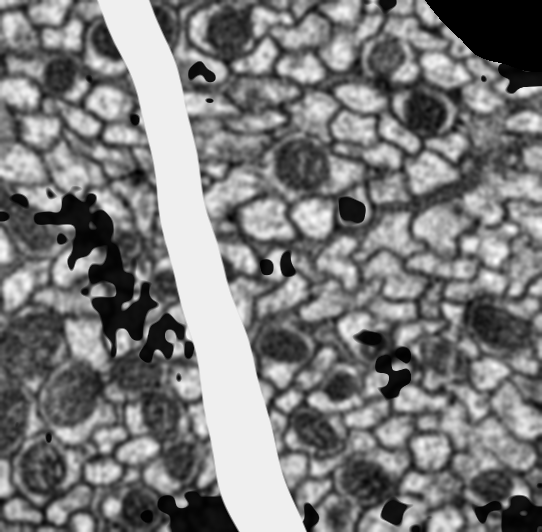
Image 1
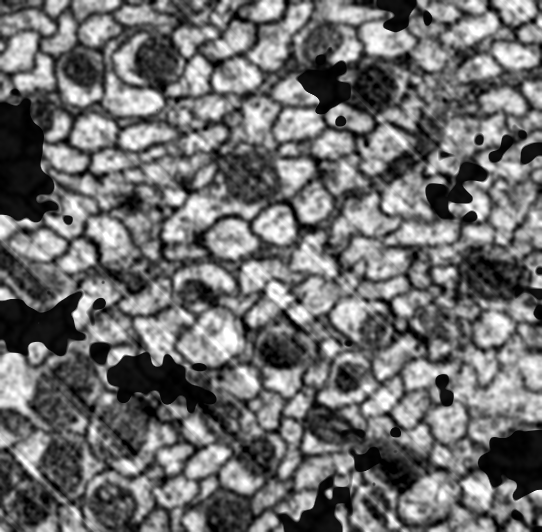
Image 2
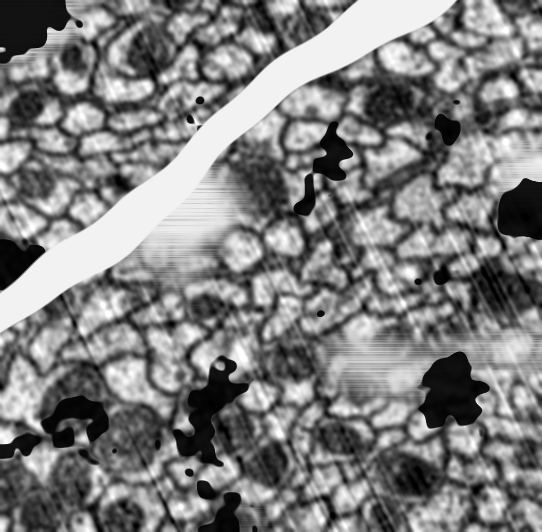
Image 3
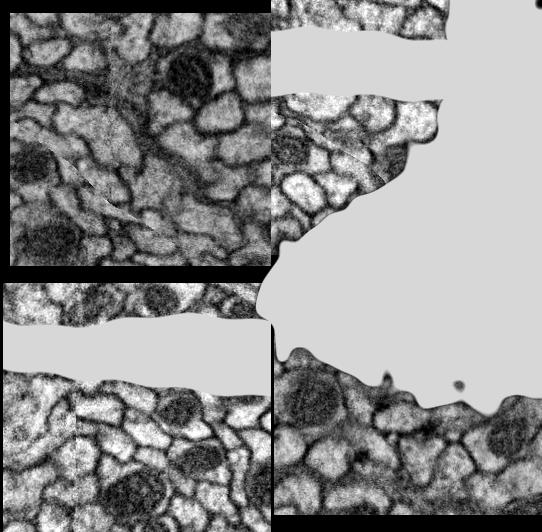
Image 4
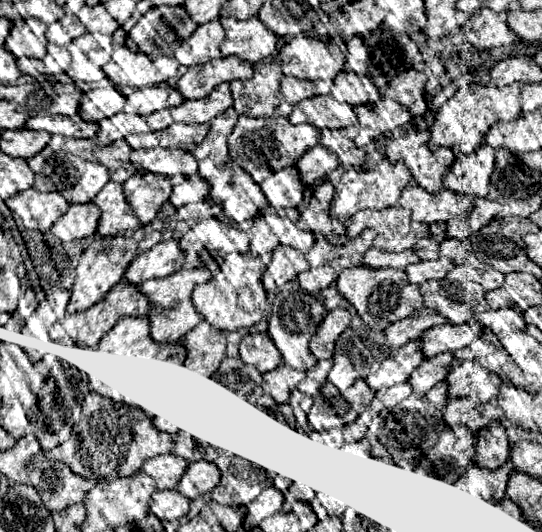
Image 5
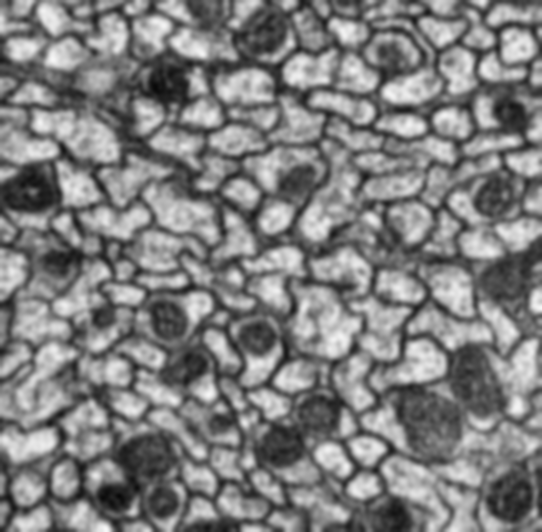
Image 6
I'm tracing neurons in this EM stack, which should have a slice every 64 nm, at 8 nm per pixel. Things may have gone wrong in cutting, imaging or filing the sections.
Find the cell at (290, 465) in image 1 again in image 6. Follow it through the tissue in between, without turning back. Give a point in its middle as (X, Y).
(223, 460)

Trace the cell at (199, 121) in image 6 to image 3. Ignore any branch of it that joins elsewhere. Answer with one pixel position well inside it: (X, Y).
(349, 130)

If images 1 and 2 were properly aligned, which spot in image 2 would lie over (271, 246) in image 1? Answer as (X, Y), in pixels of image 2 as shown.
(242, 263)

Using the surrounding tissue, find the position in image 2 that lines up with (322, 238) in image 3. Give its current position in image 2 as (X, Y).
(312, 226)

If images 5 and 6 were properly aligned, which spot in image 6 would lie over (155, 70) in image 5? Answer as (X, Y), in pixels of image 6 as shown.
(397, 94)

